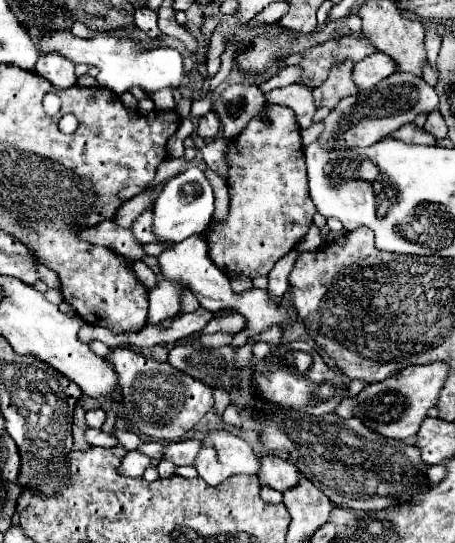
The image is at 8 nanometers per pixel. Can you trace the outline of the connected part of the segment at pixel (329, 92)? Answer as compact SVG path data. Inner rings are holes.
M351 61L335 65L329 73L329 79L313 91L315 105L333 109L343 97L355 95L359 89L355 87L355 83L351 79L351 73L353 73L353 63Z

